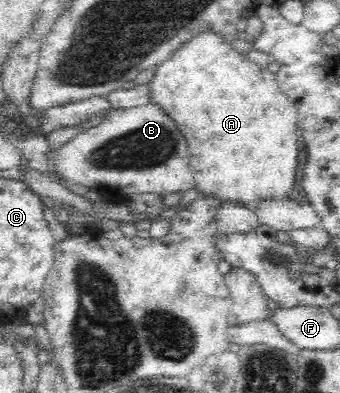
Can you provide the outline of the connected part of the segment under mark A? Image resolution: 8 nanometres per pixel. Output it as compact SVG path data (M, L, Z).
M212 32L192 38L154 69L156 73L150 82L152 102L176 121L176 128L184 133L195 187L203 196L254 211L264 201L288 200L298 165L298 111L279 89L271 71L259 67Z

